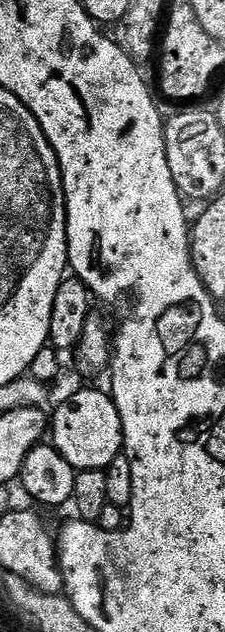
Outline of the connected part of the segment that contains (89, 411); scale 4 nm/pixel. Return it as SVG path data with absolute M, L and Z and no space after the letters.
M82 389L79 393L74 393L58 410L52 413L52 444L54 448L72 463L74 470L79 469L106 469L116 459L116 455L124 452L124 442L122 440L122 424L120 423L120 411L116 411L116 403L109 392L98 389Z

